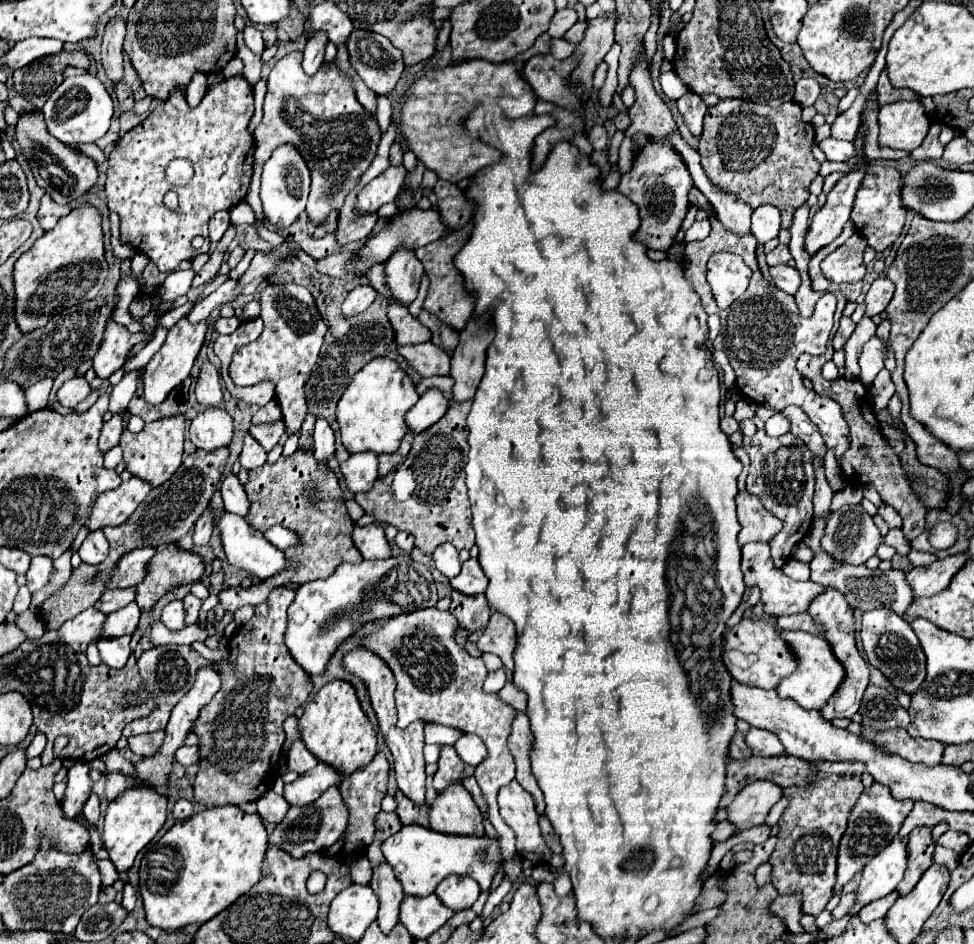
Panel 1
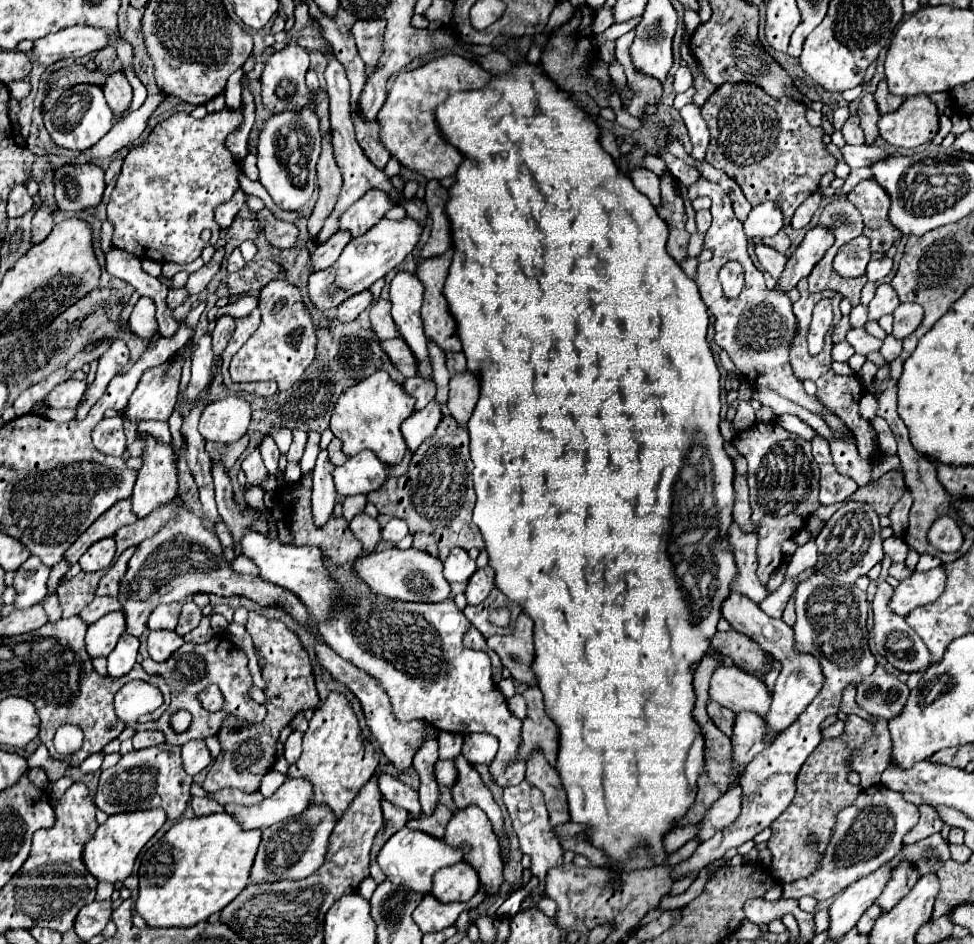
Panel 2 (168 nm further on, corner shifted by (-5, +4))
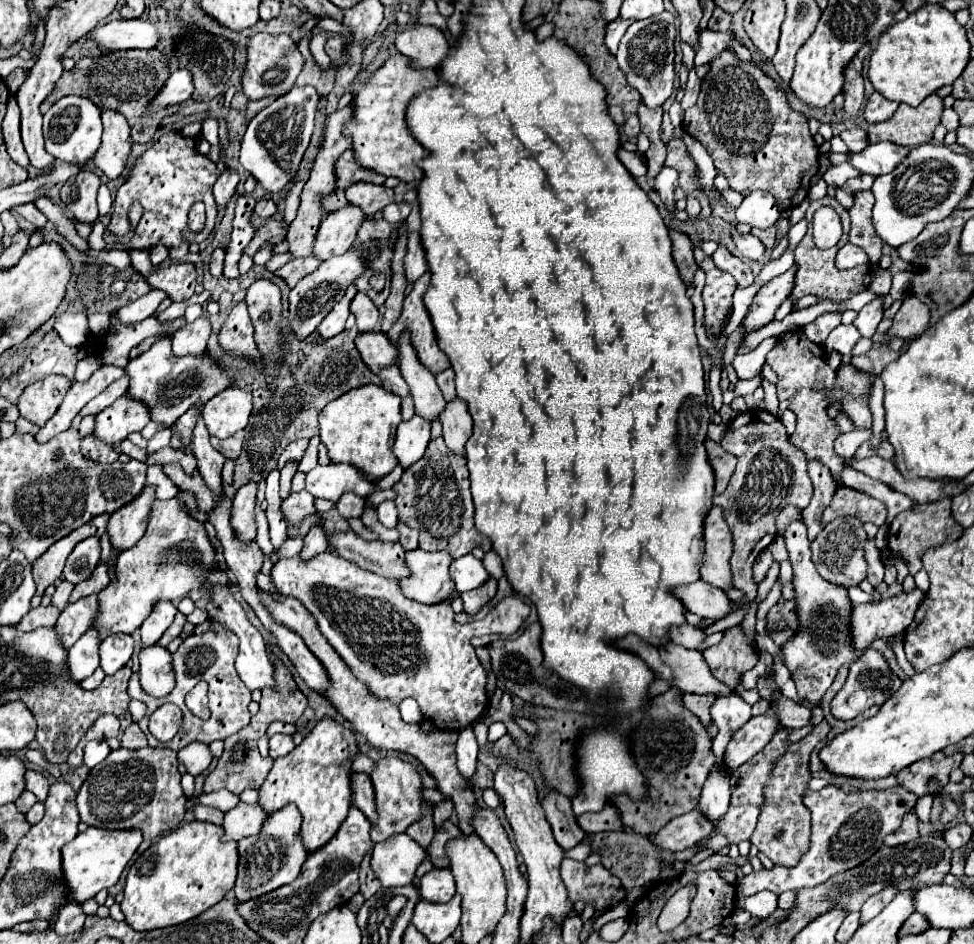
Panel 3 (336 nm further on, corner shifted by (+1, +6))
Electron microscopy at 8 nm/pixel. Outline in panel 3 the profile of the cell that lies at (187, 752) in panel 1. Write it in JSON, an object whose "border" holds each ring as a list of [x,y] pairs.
{"border":[[[189,743],[179,751],[179,763],[183,763],[187,773],[191,773],[193,777],[203,773],[209,767],[211,759],[213,757],[209,753],[209,747],[203,743]]]}

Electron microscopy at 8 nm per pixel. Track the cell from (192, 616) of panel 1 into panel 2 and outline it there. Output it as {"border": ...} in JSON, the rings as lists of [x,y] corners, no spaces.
{"border":[[[187,601],[183,603],[183,611],[179,615],[179,625],[177,625],[177,635],[187,635],[189,631],[193,631],[201,621],[201,609],[193,603],[193,601]]]}

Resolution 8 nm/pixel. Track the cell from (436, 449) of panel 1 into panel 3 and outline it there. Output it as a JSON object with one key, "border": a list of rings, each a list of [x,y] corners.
{"border":[[[437,437],[429,443],[423,459],[405,469],[393,491],[397,493],[395,505],[399,509],[399,521],[419,531],[419,547],[423,551],[447,551],[455,559],[467,555],[473,547],[491,551],[489,539],[483,537],[473,523],[467,459],[463,455],[455,455],[443,443],[443,437]]]}

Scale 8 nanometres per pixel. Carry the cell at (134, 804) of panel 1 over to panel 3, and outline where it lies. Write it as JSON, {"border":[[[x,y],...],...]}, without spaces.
{"border":[[[87,827],[87,831],[79,833],[71,843],[63,847],[63,873],[67,879],[69,899],[75,903],[83,903],[85,899],[95,897],[101,889],[113,887],[133,853],[137,851],[143,835],[139,829],[101,829]]]}

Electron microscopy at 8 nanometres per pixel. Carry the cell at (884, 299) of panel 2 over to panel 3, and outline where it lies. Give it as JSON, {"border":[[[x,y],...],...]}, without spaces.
{"border":[[[877,295],[871,303],[867,303],[867,305],[859,311],[857,319],[853,321],[855,327],[861,331],[863,337],[873,337],[877,325],[879,325],[881,319],[883,319],[883,303],[885,303],[885,297]]]}

